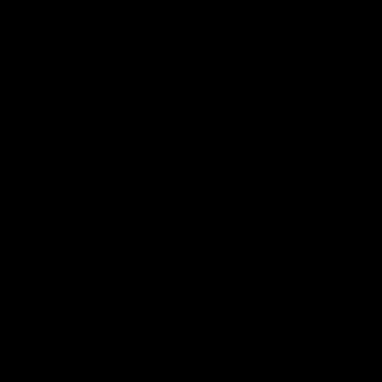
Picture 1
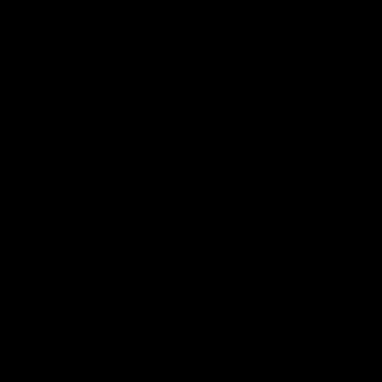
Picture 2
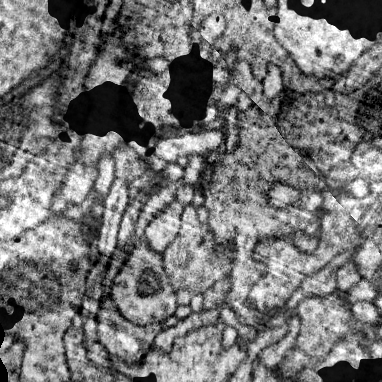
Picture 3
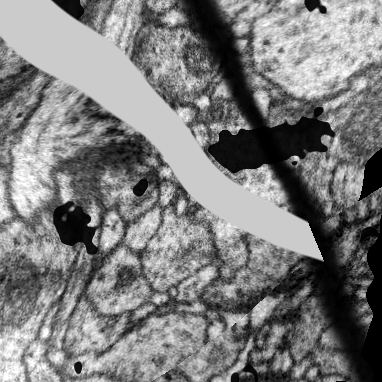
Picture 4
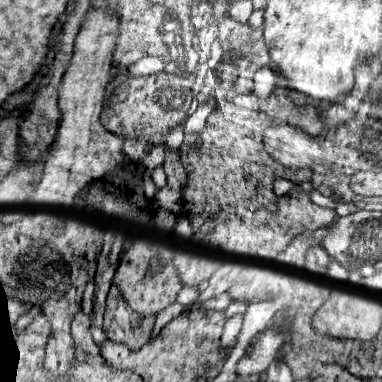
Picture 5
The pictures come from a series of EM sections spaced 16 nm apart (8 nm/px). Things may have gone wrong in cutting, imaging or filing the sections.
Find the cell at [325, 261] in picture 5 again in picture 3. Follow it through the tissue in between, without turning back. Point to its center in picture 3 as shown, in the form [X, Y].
[348, 278]

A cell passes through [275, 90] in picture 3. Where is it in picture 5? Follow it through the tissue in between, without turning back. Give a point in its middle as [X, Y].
[264, 81]

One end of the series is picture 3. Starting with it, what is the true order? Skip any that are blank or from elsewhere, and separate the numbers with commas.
3, 4, 5

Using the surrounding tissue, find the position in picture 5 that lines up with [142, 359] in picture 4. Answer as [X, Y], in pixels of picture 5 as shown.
[166, 370]

